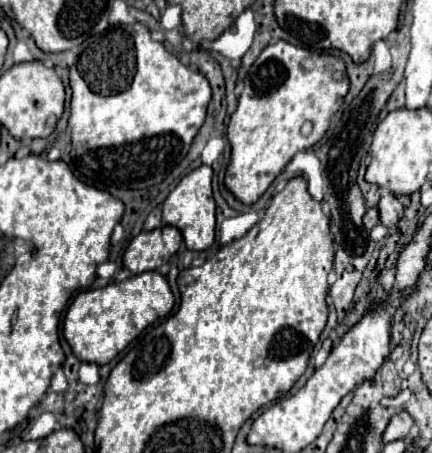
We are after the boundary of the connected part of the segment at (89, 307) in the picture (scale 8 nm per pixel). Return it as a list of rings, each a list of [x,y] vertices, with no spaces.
[[[157,271],[133,275],[121,283],[79,293],[63,319],[63,337],[79,361],[105,365],[119,355],[145,327],[163,319],[175,305],[167,279]]]

